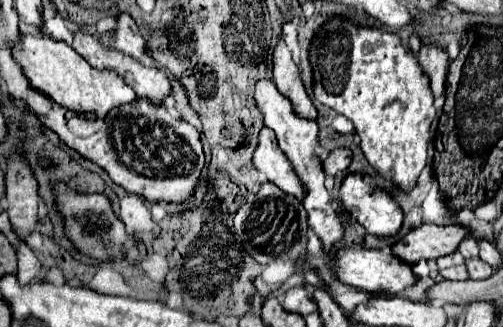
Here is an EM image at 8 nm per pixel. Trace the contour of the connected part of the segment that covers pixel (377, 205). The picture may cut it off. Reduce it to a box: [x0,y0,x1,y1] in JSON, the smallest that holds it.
[340,172,404,238]

